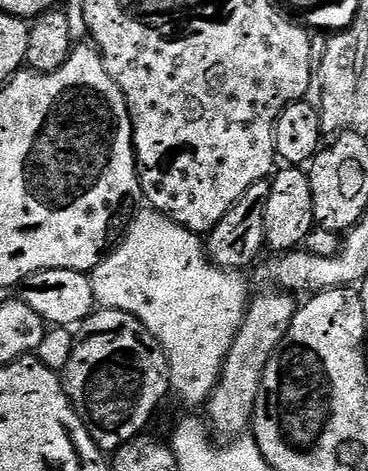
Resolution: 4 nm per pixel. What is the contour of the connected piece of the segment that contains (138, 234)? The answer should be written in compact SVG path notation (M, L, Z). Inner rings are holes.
M144 207L133 219L124 242L118 245L90 274L97 306L126 311L138 318L166 355L171 392L177 393L188 405L203 406L220 381L224 360L234 343L234 335L238 335L242 327L244 312L248 310L250 292L244 282L245 274L215 265L208 256L205 242L197 234L151 207Z

